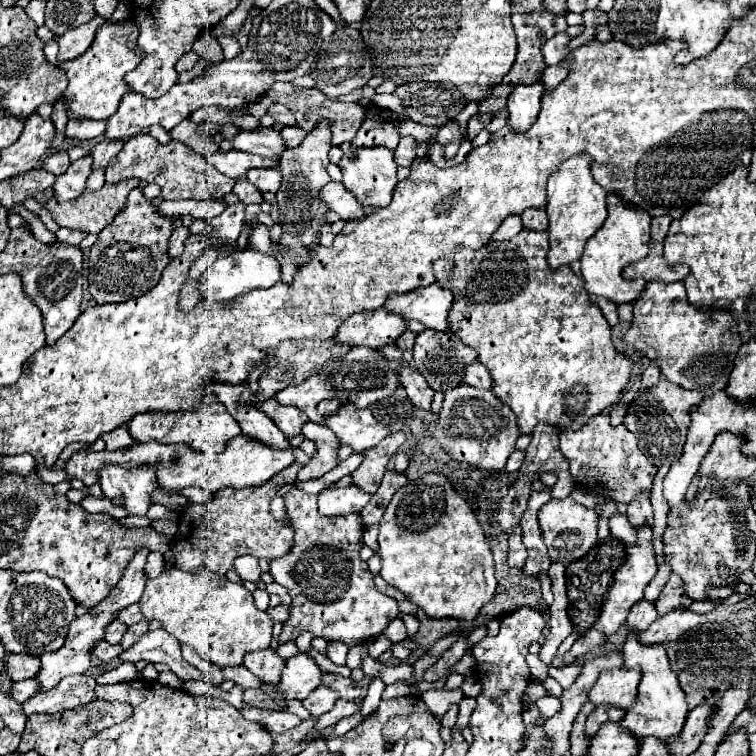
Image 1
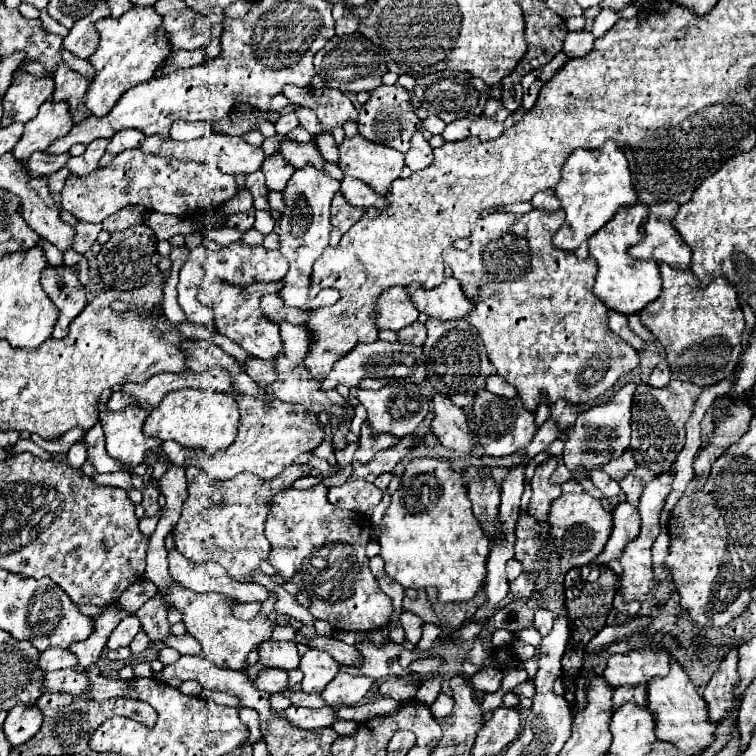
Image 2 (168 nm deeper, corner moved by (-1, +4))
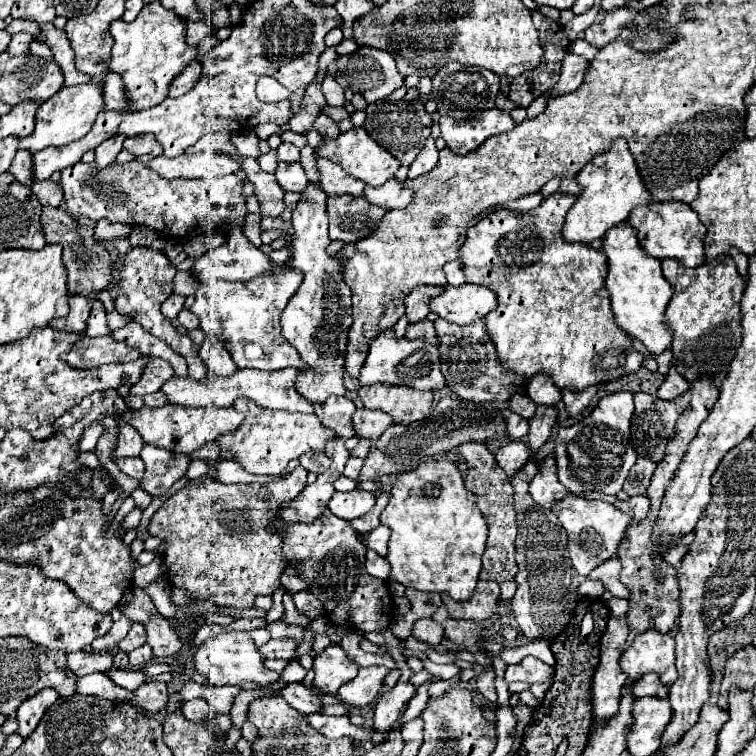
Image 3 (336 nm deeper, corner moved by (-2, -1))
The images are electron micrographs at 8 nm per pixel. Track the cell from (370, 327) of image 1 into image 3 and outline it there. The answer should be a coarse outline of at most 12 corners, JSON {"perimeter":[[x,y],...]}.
{"perimeter":[[419,286],[405,298],[409,322],[427,318],[445,286]]}

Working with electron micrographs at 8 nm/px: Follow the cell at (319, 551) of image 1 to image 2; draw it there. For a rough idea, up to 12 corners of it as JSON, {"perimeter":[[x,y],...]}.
{"perimeter":[[274,495],[270,565],[334,631],[388,625],[364,513]]}

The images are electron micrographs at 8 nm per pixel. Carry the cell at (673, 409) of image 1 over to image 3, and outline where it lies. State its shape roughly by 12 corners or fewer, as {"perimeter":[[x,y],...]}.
{"perimeter":[[689,390],[673,400],[633,394],[631,442],[659,462]]}

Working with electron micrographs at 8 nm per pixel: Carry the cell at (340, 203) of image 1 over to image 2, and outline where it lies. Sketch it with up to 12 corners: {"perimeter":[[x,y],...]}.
{"perimeter":[[342,179],[340,193],[352,207],[382,209],[386,199],[358,179]]}

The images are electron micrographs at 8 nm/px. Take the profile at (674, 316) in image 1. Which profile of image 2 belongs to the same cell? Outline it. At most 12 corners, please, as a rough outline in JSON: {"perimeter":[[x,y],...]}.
{"perimeter":[[660,263],[638,315],[672,377],[732,377],[744,315],[730,283]]}

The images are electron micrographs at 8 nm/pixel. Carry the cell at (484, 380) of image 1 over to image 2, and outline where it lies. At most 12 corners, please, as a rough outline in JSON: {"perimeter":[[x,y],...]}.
{"perimeter":[[500,377],[486,379],[486,389],[494,395],[516,397],[516,391]]}

